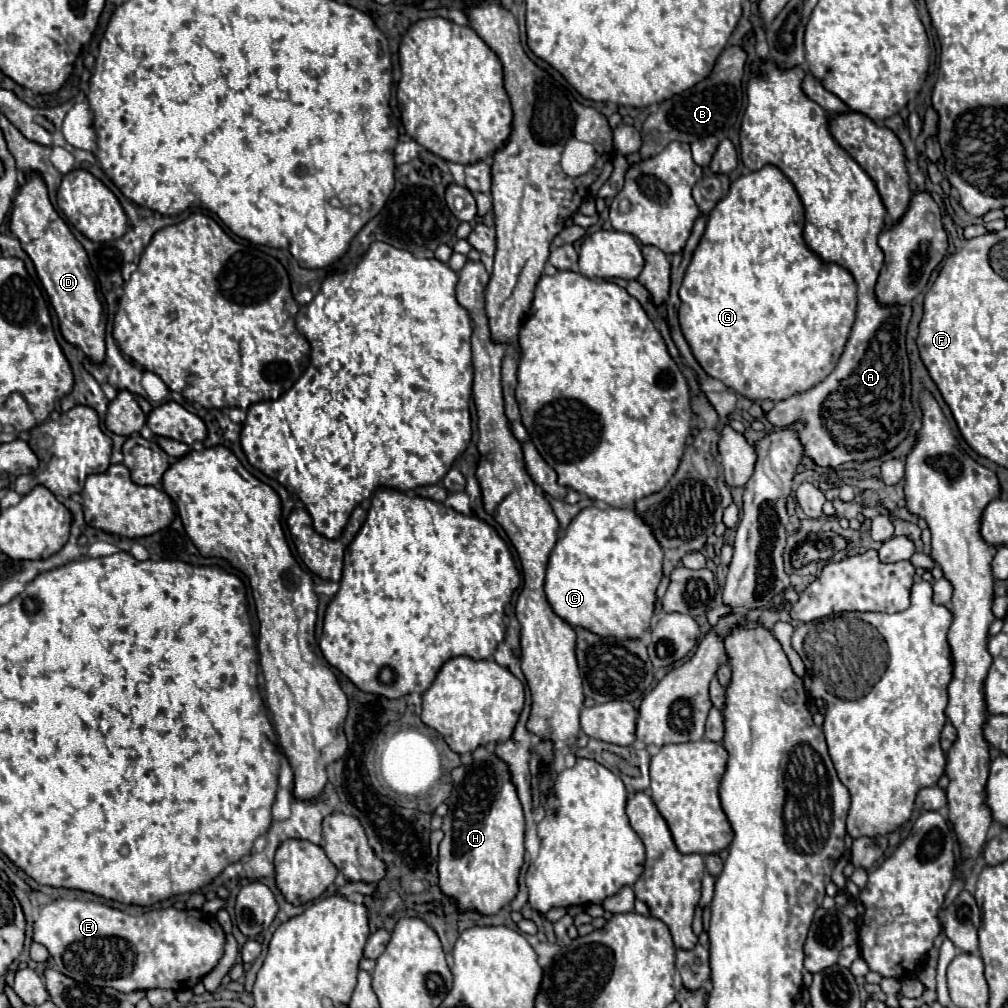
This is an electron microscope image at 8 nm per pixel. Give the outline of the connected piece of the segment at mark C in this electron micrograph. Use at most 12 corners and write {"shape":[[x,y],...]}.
{"shape":[[583,508],[545,578],[599,636],[651,628],[663,548],[635,508]]}

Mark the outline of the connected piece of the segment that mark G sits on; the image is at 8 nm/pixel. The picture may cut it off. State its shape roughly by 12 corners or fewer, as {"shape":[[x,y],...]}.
{"shape":[[773,164],[731,182],[683,278],[703,370],[751,400],[827,378],[851,272]]}

